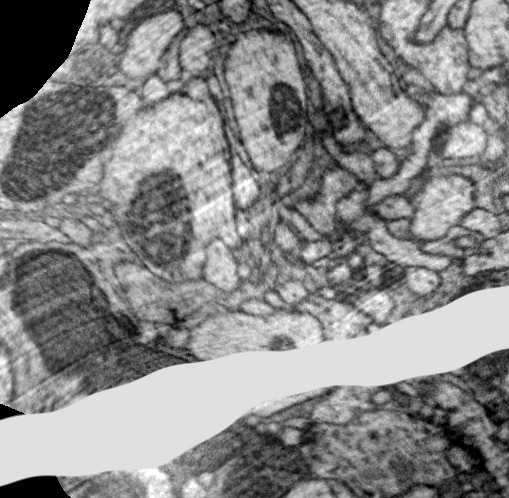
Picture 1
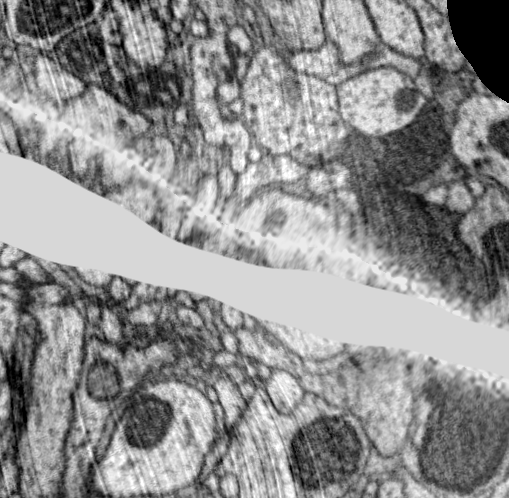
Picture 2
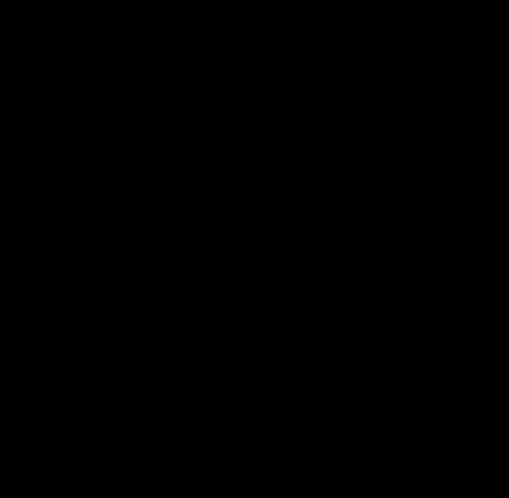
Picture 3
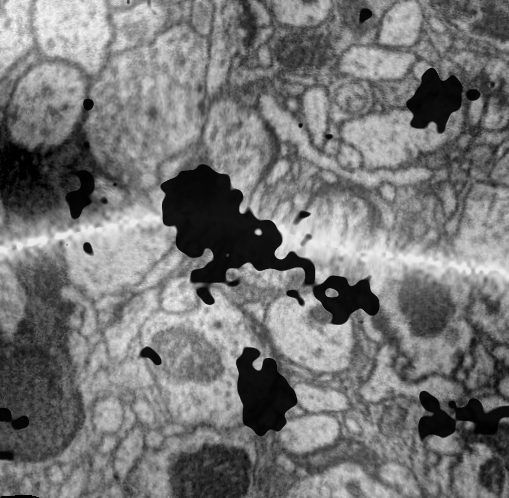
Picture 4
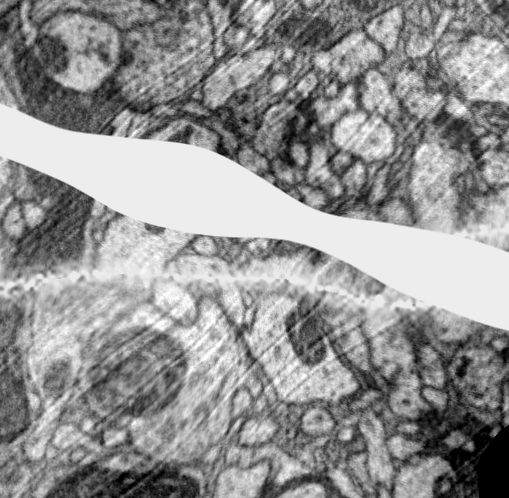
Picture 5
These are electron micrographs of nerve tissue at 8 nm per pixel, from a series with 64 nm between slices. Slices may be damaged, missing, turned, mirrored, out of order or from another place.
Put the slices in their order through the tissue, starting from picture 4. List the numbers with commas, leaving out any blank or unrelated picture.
4, 1, 2, 5

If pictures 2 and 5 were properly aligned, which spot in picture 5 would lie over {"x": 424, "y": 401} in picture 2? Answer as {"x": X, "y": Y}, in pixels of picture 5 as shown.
{"x": 19, "y": 357}

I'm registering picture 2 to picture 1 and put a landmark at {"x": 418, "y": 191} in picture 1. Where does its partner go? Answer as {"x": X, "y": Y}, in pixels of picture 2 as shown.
{"x": 98, "y": 284}

